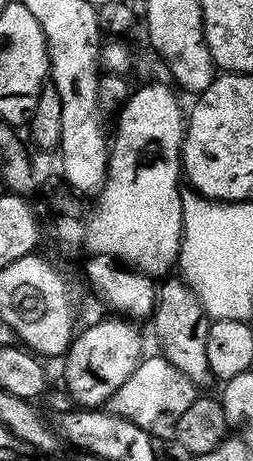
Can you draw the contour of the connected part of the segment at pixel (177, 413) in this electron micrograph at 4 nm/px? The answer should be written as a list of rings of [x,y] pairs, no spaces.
[[[161,354],[143,358],[138,367],[124,381],[122,388],[114,394],[113,406],[119,415],[125,416],[144,430],[151,431],[156,436],[165,436],[165,431],[173,432],[178,426],[178,418],[192,405],[196,397],[196,385],[181,371],[163,359]]]

